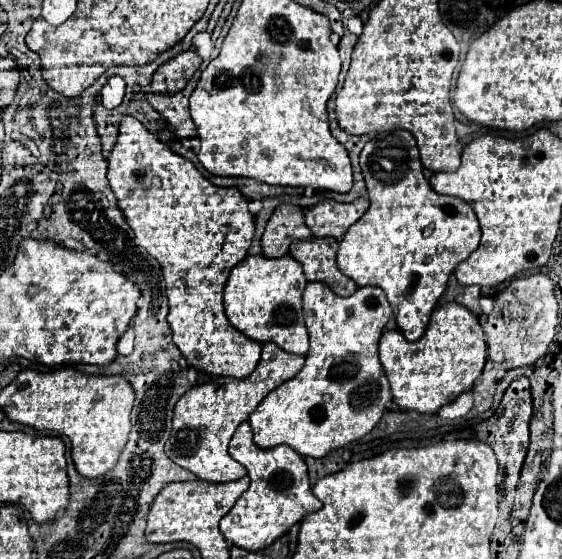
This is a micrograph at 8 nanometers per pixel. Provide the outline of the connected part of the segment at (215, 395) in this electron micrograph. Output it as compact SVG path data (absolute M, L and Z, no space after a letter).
M264 343L261 361L249 377L245 379L215 377L205 385L191 387L175 405L173 431L169 441L165 443L167 457L173 459L173 463L177 463L179 467L189 469L199 479L209 483L227 483L227 481L237 481L245 477L247 475L245 467L227 453L227 445L235 429L249 419L249 415L273 389L293 379L303 369L303 363L305 363L305 357L285 353L274 343Z

